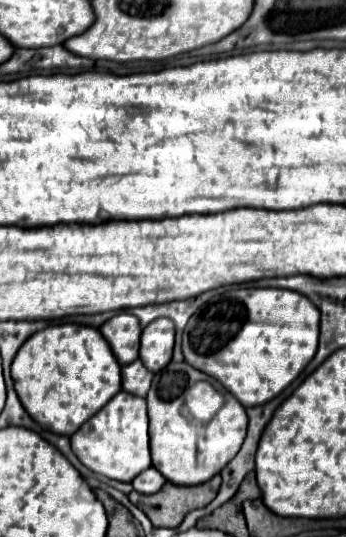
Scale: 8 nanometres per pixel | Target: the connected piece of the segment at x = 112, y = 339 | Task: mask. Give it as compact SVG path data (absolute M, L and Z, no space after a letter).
M117 313L111 319L107 319L99 331L111 345L119 365L129 365L139 357L139 337L141 337L141 325L137 317L129 313Z

